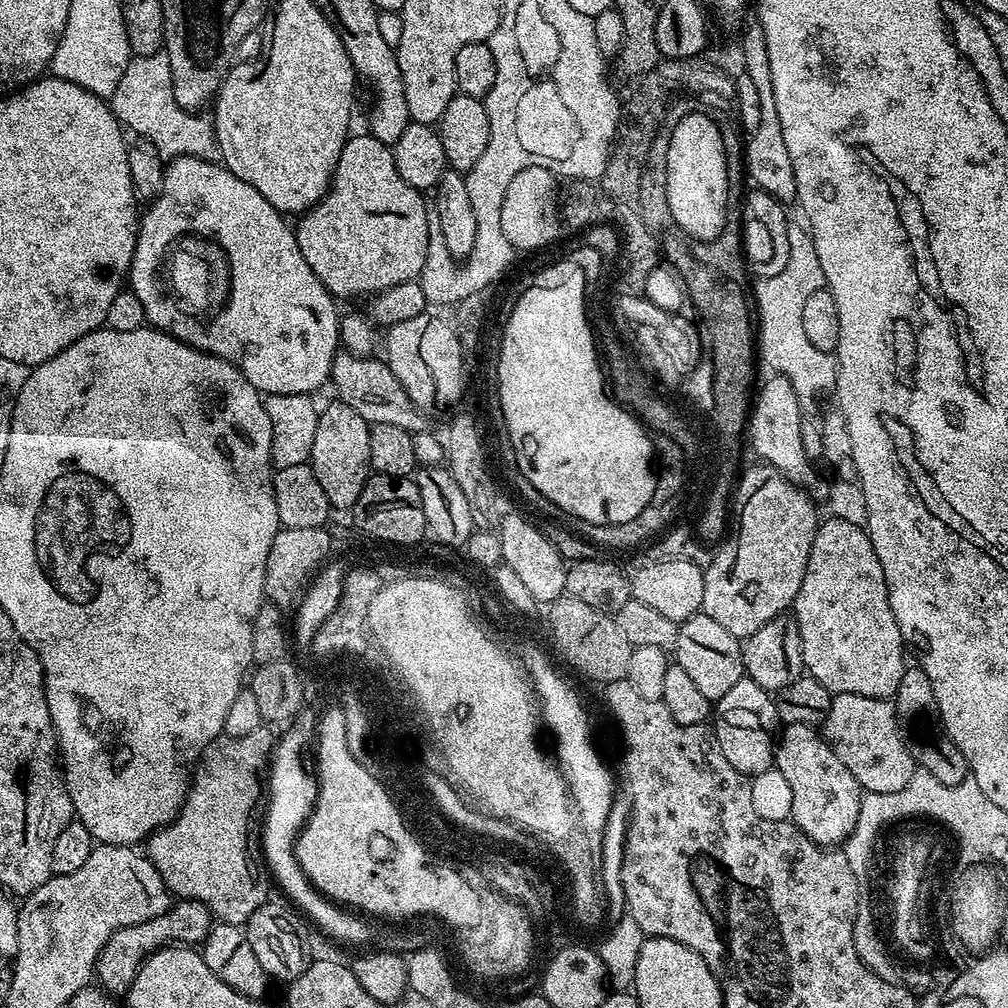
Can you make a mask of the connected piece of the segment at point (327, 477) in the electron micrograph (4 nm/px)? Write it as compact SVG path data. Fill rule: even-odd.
M341 402L333 403L320 408L310 466L314 470L314 478L318 478L318 483L322 485L329 505L333 509L352 510L370 479L370 425L353 407Z

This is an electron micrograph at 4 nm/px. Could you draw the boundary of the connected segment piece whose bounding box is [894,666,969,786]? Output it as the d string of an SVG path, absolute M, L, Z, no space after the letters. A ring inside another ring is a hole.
M919 666L905 667L894 703L896 719L900 721L900 727L910 741L912 755L915 756L917 765L923 771L929 772L939 784L951 786L963 782L969 775L968 763L962 750L958 750L958 746L954 746L954 742L945 734L940 717L936 715L936 699L932 683Z

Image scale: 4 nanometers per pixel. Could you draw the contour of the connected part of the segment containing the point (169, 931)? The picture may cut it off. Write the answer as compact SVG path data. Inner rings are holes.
M177 899L164 914L158 914L158 918L150 918L146 922L120 928L109 938L96 959L95 983L109 994L127 993L129 986L134 982L137 970L140 969L140 964L151 952L169 946L203 945L213 923L212 912L202 902Z

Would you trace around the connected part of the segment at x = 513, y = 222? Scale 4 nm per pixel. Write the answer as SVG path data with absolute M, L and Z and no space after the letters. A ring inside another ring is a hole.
M527 167L510 180L503 198L501 213L502 232L513 249L528 252L531 248L544 248L556 239L562 229L561 211L557 203L544 204L546 196L555 199L559 181L555 173L545 167Z

